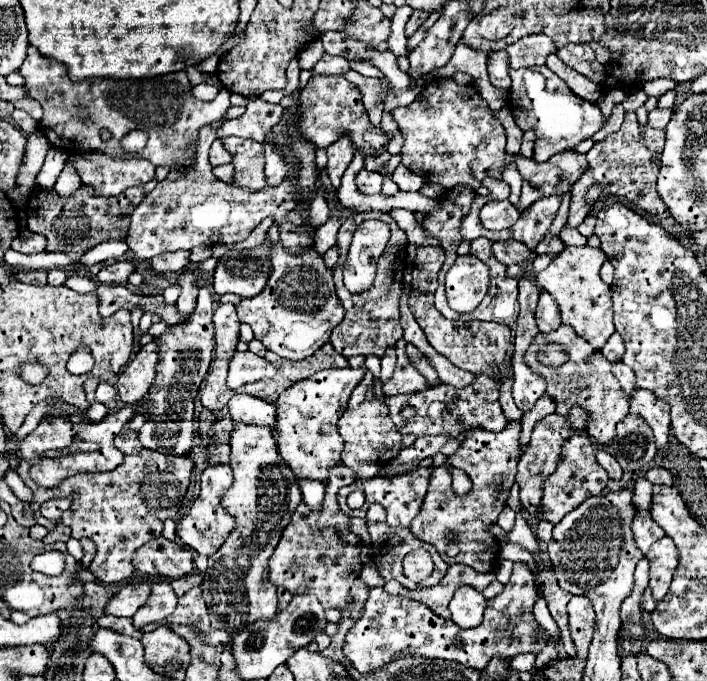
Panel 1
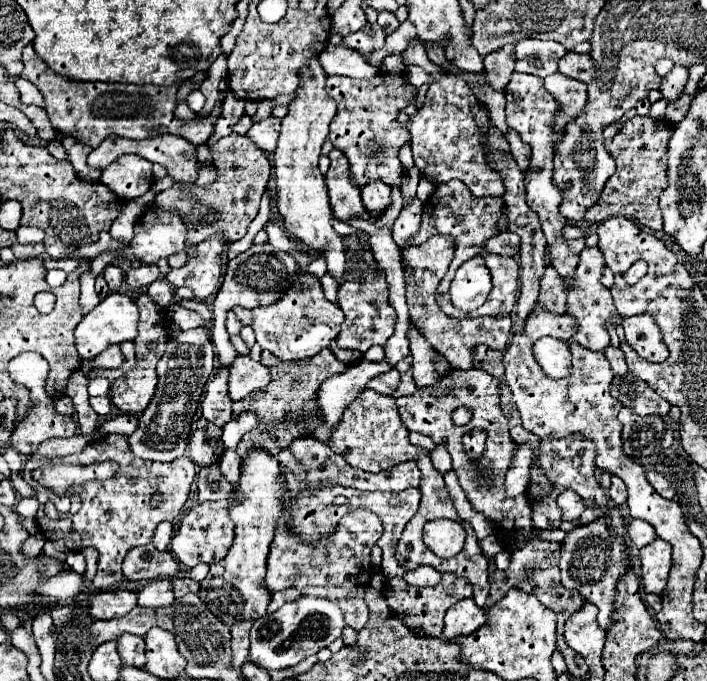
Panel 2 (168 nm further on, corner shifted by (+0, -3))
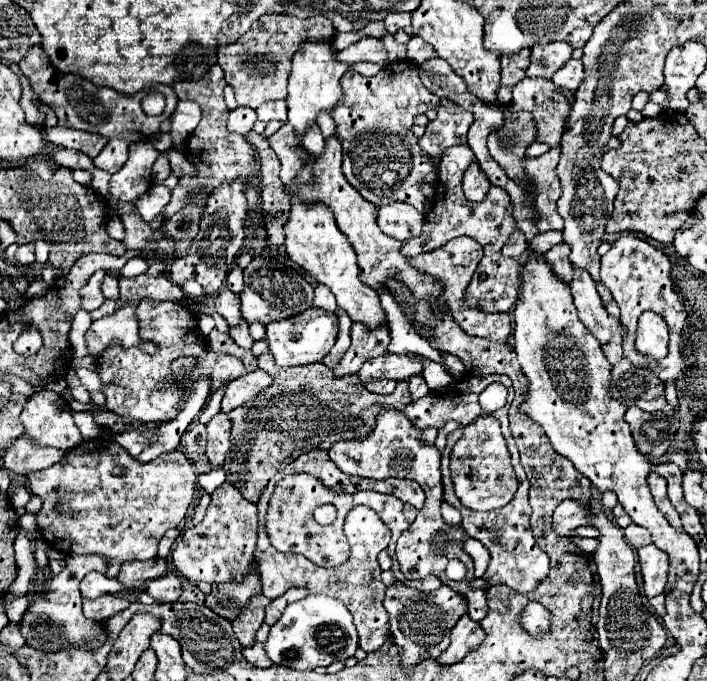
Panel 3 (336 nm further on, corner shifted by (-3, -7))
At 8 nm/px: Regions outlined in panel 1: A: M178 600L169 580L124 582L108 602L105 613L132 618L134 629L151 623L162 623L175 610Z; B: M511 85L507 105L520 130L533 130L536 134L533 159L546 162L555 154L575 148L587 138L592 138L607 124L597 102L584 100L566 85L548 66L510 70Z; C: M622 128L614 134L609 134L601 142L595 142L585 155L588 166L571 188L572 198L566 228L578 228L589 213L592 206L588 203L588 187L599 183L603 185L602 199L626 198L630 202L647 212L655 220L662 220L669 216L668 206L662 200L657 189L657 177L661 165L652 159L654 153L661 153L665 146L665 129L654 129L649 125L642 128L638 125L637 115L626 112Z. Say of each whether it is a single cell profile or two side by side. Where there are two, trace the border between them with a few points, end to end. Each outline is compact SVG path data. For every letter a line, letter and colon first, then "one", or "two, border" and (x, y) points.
A: two, border (151, 582), (150, 595), (147, 601), (132, 617)
B: one
C: one

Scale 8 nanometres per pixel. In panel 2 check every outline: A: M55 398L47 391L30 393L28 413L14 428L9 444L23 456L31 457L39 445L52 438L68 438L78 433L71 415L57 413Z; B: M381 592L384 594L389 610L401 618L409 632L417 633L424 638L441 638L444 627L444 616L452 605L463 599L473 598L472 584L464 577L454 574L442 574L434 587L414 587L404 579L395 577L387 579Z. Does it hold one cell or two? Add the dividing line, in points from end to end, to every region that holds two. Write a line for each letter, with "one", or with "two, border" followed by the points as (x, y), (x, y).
A: one
B: one

